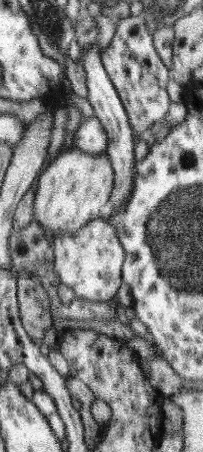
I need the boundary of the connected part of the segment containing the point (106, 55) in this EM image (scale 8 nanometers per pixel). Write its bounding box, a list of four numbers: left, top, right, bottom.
[100,17,172,137]

